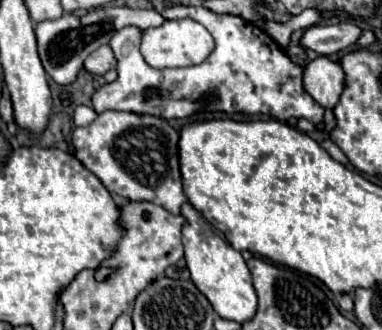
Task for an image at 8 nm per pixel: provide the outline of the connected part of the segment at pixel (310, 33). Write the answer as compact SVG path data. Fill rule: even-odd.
M340 22L334 26L312 26L304 30L300 46L314 50L320 56L334 56L352 46L358 40L360 32L362 30L358 26L348 22Z

